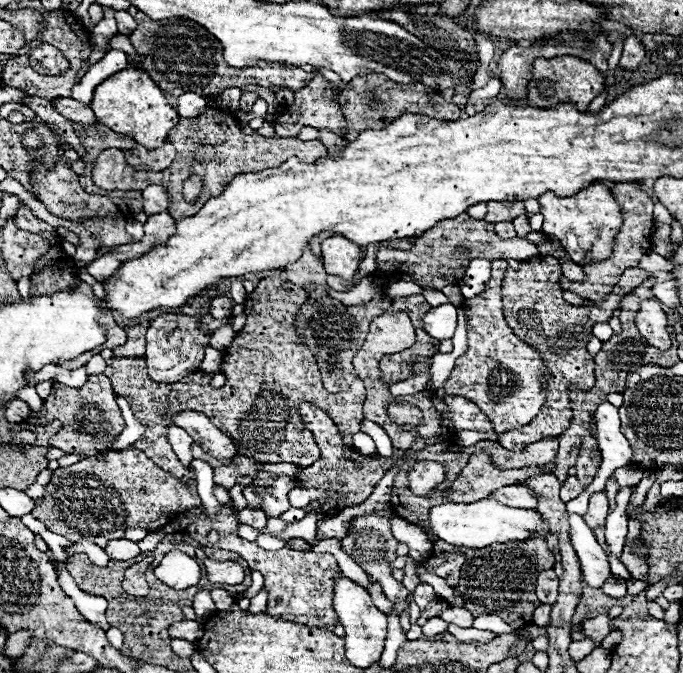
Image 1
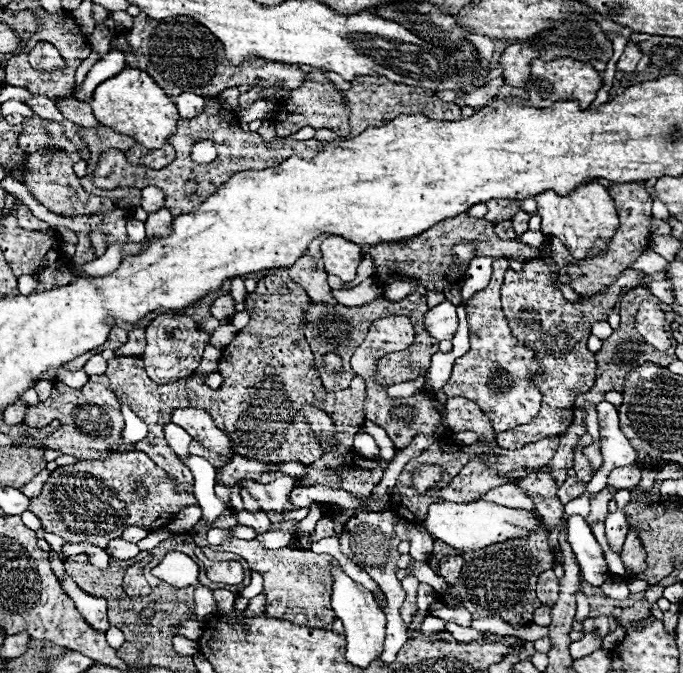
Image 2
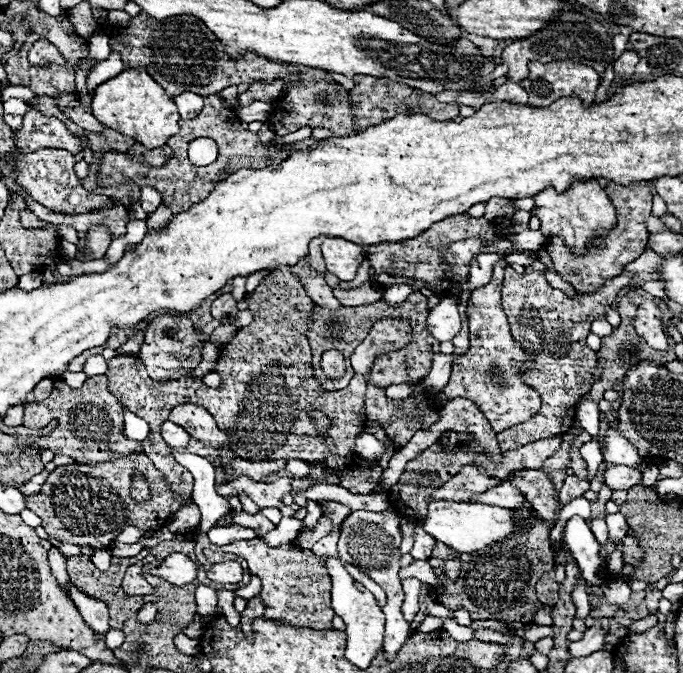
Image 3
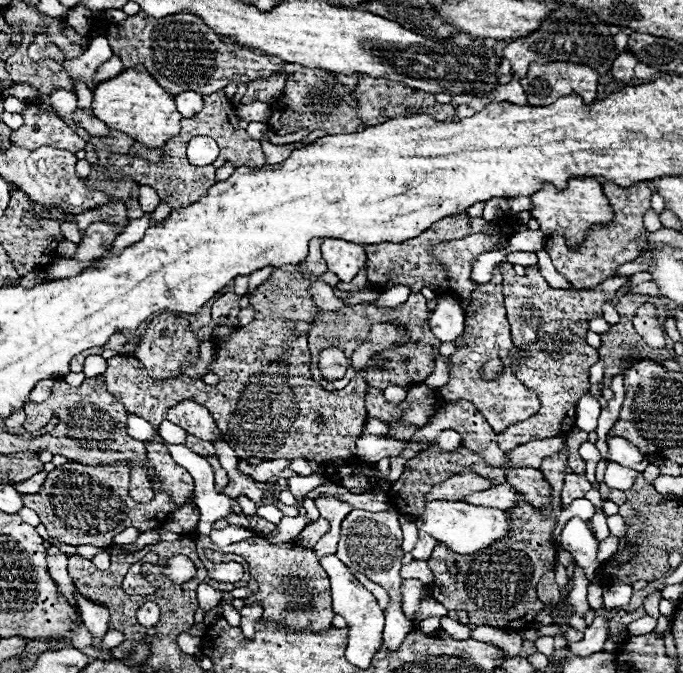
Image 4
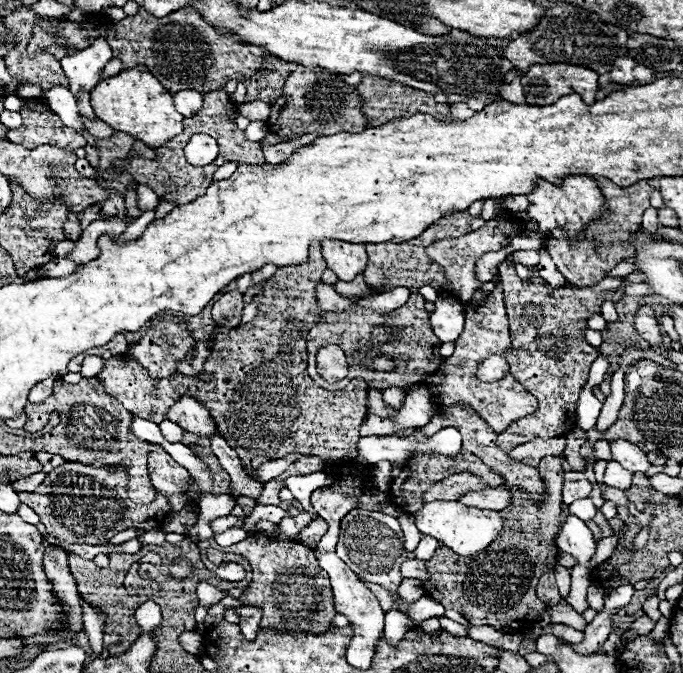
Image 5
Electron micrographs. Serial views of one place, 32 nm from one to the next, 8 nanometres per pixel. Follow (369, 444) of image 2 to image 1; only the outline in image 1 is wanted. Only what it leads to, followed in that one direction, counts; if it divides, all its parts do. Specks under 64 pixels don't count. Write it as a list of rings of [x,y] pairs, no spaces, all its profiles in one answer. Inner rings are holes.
[[[356,432],[356,434],[354,434],[354,448],[356,448],[360,454],[366,454],[366,456],[376,456],[376,454],[378,454],[374,440],[372,440],[368,434],[364,434],[364,432]]]

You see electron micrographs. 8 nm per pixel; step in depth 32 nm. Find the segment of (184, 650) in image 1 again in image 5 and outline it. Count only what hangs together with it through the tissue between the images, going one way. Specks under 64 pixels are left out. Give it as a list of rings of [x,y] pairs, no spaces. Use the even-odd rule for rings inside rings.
[[[184,632],[184,634],[180,634],[178,640],[180,640],[182,648],[190,654],[198,654],[200,648],[202,648],[202,636],[196,634],[196,632]]]

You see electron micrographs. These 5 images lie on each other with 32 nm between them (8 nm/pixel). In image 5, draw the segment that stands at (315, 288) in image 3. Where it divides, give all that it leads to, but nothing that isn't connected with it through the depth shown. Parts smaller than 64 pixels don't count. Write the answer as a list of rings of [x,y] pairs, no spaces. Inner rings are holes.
[[[322,282],[316,286],[316,298],[318,298],[318,304],[322,306],[322,310],[326,310],[326,312],[342,312],[342,310],[350,310],[354,306],[354,302],[340,296],[334,290],[334,286],[328,286]]]

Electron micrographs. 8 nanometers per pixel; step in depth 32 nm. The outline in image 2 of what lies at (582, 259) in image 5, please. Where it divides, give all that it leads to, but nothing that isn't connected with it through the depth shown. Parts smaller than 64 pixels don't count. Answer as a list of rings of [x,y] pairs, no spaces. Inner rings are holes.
[[[632,182],[632,184],[610,184],[608,186],[608,194],[614,198],[616,210],[618,210],[618,218],[620,218],[620,226],[614,232],[614,236],[608,242],[608,250],[602,256],[592,256],[592,258],[584,258],[584,260],[574,260],[572,254],[566,250],[566,246],[558,240],[558,238],[550,238],[550,256],[554,258],[556,266],[558,266],[558,274],[560,280],[570,284],[580,296],[594,296],[598,292],[602,292],[608,284],[614,282],[614,278],[618,278],[630,264],[634,264],[640,254],[648,248],[648,240],[650,240],[650,216],[652,216],[652,196],[648,194],[644,182]],[[566,266],[578,266],[582,270],[580,278],[570,278],[566,274]]]

